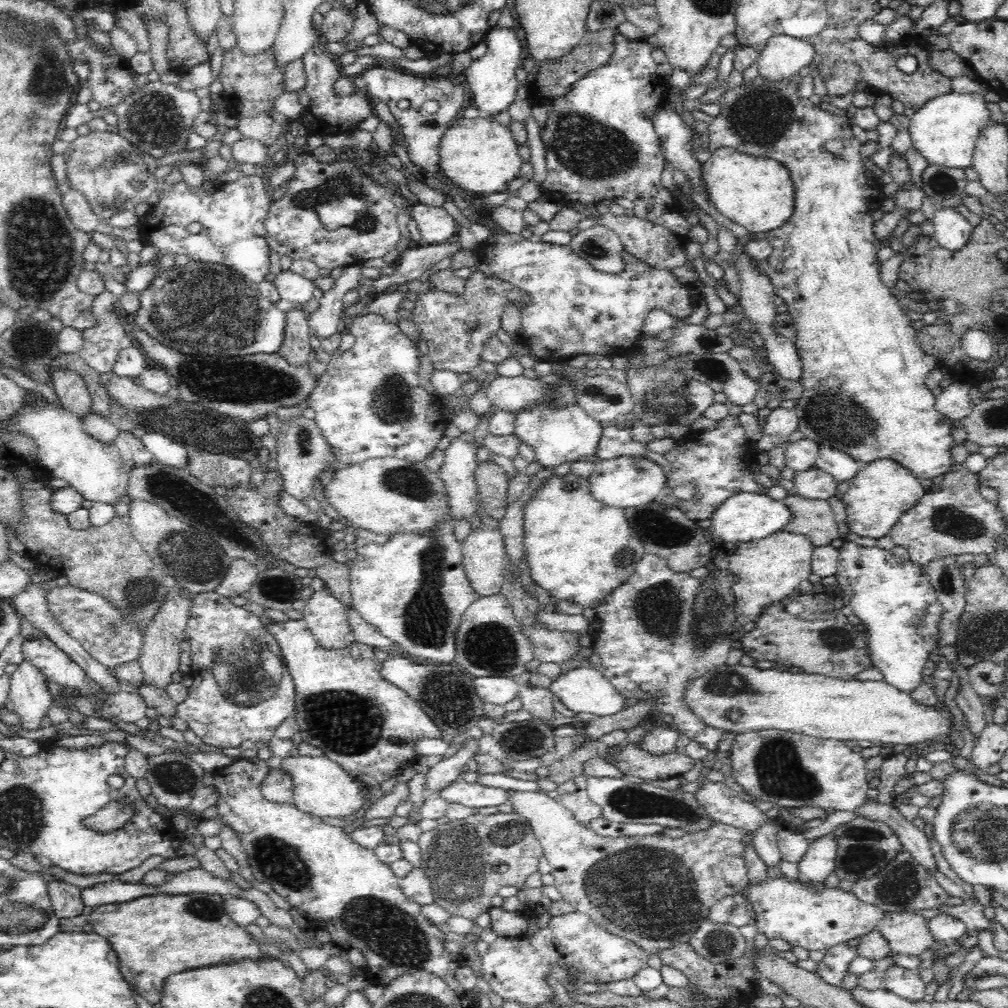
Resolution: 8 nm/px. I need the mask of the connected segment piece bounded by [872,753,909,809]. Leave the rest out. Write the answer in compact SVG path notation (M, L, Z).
M902 753L891 754L885 758L881 769L877 772L878 781L872 783L879 791L876 800L878 805L890 805L890 807L897 809L897 807L893 805L896 796L892 796L892 792L894 792L896 782L907 774L905 765L908 760L909 759Z

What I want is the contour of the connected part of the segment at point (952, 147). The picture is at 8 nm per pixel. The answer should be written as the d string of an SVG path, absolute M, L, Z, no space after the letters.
M950 92L929 100L910 117L908 132L912 150L930 166L966 169L972 166L980 128L990 120L983 94Z

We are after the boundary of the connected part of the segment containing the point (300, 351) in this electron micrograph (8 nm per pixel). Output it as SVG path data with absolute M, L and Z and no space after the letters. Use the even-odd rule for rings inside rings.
M295 307L286 312L286 338L284 344L278 352L278 355L284 357L288 361L288 365L292 368L306 367L308 358L310 358L310 334L309 334L309 320L308 313L304 312L301 308Z

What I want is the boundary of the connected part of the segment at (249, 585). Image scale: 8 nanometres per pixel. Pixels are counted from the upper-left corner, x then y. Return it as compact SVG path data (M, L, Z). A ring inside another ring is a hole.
M240 559L233 560L228 574L217 586L216 592L222 596L232 598L232 596L242 596L246 592L251 592L258 578L258 570L254 565Z

